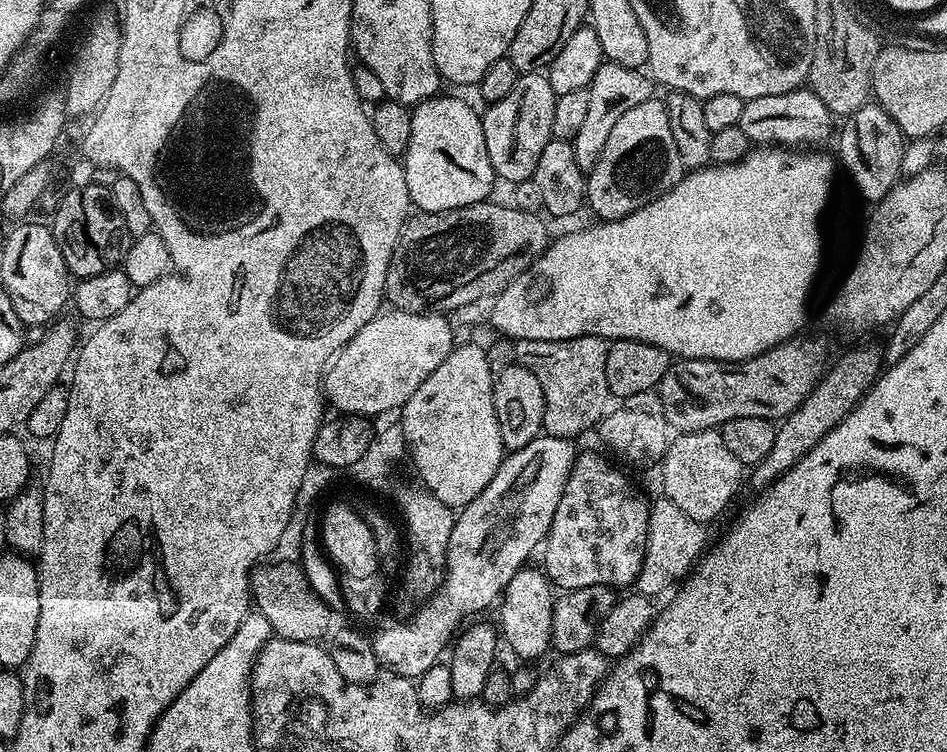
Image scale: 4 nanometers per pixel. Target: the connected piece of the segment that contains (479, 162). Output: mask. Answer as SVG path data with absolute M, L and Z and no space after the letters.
M437 94L413 107L410 142L402 154L409 201L419 211L424 212L448 212L450 209L483 203L489 197L496 177L487 153L479 111L476 112L460 98L444 95Z

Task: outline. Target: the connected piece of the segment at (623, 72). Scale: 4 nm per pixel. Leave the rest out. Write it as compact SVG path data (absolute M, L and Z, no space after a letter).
M607 62L598 66L598 74L594 74L594 78L587 86L590 107L587 108L586 123L578 129L578 134L570 142L574 150L574 158L580 168L590 170L594 162L598 162L598 154L602 154L602 146L606 146L606 141L610 139L610 130L614 130L618 118L634 110L638 102L653 99L652 88L654 89L653 81L641 69L627 68Z

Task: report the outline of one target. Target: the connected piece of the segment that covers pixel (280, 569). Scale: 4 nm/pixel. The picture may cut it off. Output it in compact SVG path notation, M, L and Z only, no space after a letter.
M274 562L258 564L252 570L249 593L255 609L270 622L273 633L281 640L317 643L331 631L334 612L310 586L299 563Z

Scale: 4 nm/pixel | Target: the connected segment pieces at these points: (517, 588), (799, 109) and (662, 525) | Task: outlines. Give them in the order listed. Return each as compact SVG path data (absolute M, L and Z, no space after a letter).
M525 566L510 578L504 595L499 601L500 624L498 632L503 643L512 647L516 656L524 662L536 662L544 651L549 651L552 643L552 606L554 603L554 585L539 567Z
M804 90L799 95L787 92L745 100L739 125L748 141L756 146L796 146L799 140L804 146L820 146L823 140L833 139L832 123L834 117L826 102L811 90Z
M659 497L651 503L648 514L647 546L643 554L642 570L636 579L635 589L639 595L656 597L672 584L677 585L695 565L705 551L707 527L690 518L668 499Z

